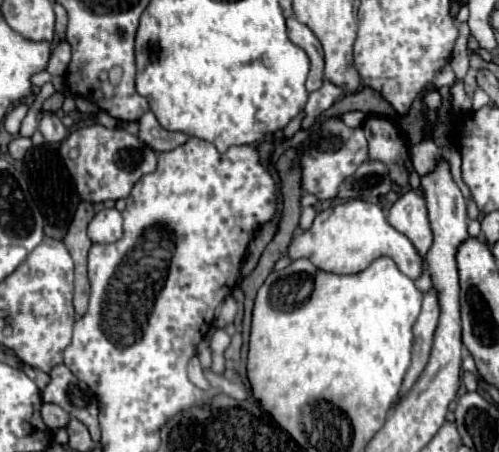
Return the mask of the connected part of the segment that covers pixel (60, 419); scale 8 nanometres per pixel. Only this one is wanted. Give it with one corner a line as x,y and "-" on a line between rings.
44,403
42,405
42,419
44,419
46,427
58,429
58,427
66,427
70,417
68,417
68,413
62,407
58,407
54,403

